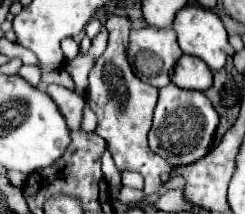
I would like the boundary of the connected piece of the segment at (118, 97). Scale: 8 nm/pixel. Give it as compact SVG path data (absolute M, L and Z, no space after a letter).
M111 16L105 22L109 30L109 44L105 54L95 62L93 70L89 72L89 88L87 88L87 102L91 110L97 114L97 128L95 134L99 134L115 160L117 170L135 170L145 178L145 196L159 194L163 182L161 174L173 170L173 166L157 156L149 144L147 134L151 130L153 120L153 108L157 102L157 88L141 82L133 72L125 58L125 48L129 40L131 22L123 16Z

